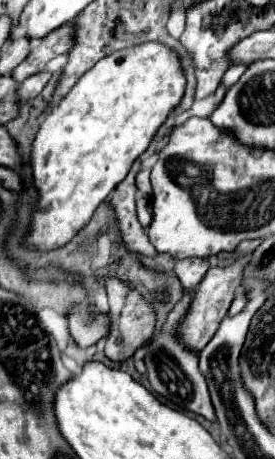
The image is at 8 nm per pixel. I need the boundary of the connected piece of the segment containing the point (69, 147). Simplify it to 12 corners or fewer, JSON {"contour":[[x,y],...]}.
{"contour":[[181,56],[99,60],[33,142],[27,244],[69,242],[185,94]]}

